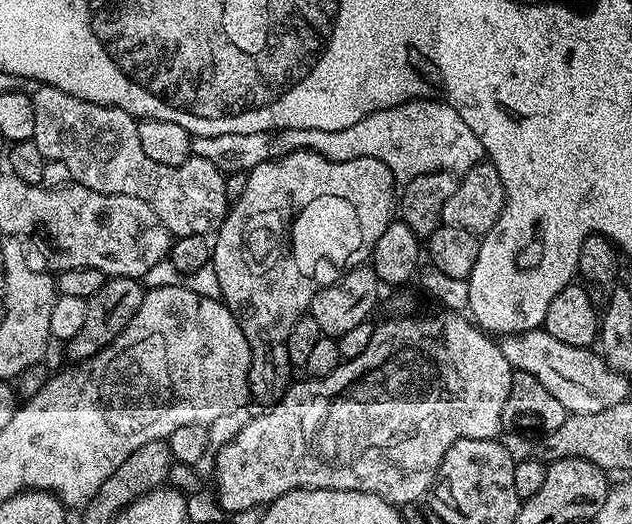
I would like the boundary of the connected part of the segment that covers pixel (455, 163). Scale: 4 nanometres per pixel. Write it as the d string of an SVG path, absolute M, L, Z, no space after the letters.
M426 97L415 99L412 103L402 103L384 111L373 113L357 125L349 125L349 129L281 129L280 131L262 131L261 133L221 133L220 135L197 135L191 141L191 153L196 159L213 161L218 171L224 173L233 171L251 171L270 159L280 159L294 151L312 151L324 155L329 161L353 161L357 157L373 157L380 159L393 173L393 177L400 183L408 183L413 177L421 177L425 173L450 171L456 177L462 177L466 171L473 169L473 165L484 162L483 146L477 141L473 129L461 121L461 113L453 109L448 103L441 103L437 99Z

